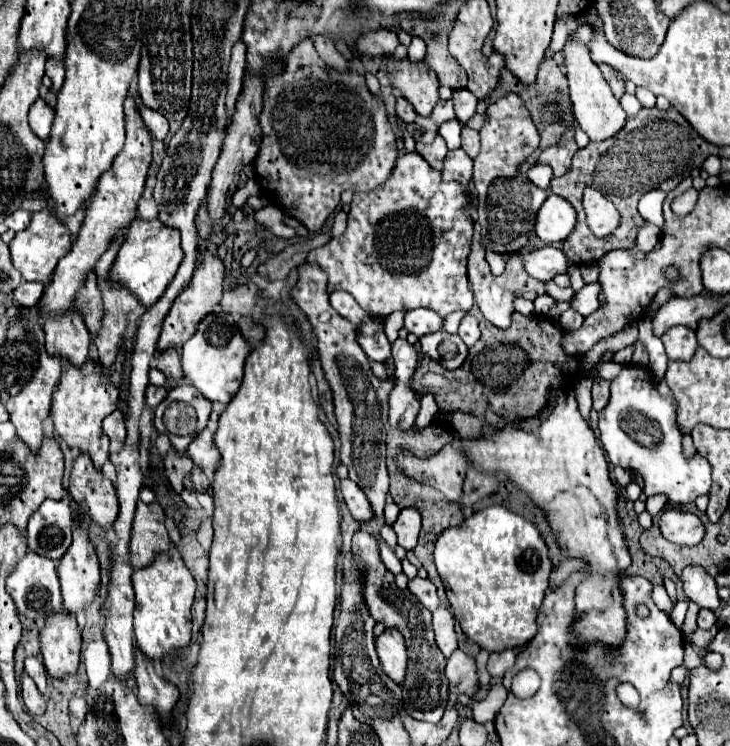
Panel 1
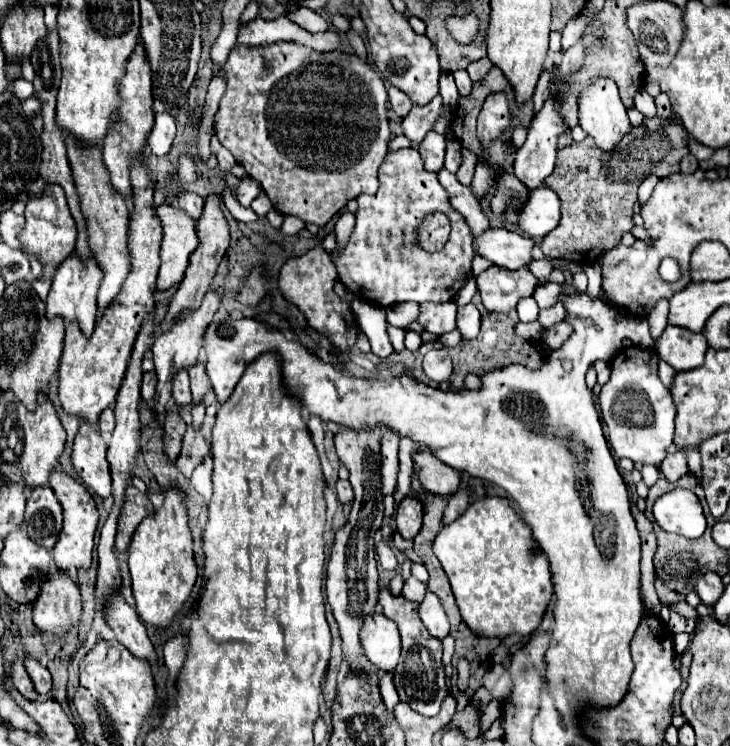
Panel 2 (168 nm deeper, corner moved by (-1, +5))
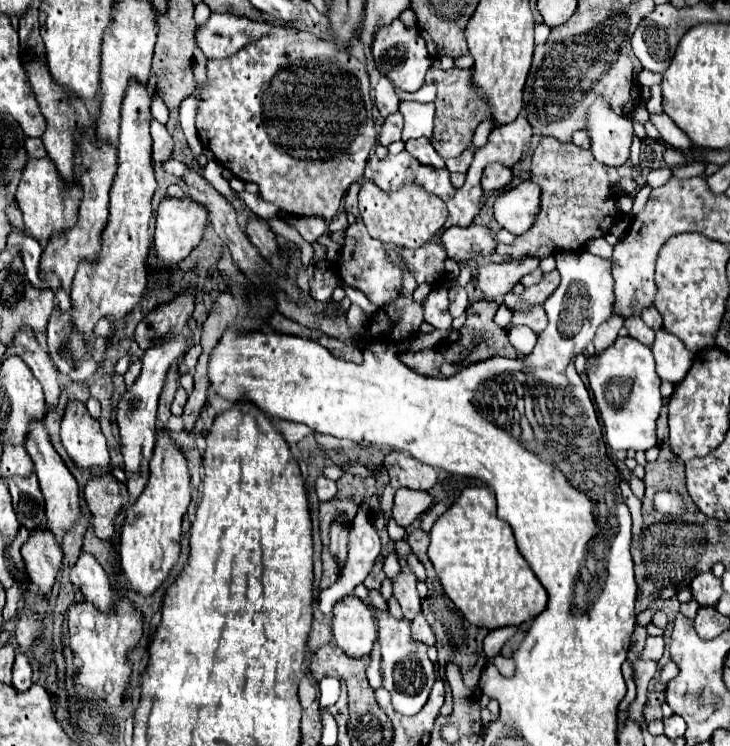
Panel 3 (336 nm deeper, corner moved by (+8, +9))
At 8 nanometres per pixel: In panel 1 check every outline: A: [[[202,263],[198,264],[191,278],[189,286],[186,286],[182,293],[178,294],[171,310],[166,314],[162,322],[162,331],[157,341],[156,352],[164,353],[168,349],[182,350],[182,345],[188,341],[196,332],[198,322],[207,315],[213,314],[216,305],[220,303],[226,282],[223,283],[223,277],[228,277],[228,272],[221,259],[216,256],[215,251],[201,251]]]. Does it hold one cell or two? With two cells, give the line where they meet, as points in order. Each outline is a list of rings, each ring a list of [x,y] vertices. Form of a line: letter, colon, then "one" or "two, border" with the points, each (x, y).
A: one

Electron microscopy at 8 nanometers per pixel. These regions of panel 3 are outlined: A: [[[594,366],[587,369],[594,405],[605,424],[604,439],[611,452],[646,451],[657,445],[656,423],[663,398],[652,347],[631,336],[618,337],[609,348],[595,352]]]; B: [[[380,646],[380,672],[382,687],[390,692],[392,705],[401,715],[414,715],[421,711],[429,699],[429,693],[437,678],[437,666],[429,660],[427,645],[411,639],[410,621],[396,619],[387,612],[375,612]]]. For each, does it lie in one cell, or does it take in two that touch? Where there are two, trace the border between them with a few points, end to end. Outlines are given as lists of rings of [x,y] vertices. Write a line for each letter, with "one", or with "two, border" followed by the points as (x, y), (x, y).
A: one
B: one

